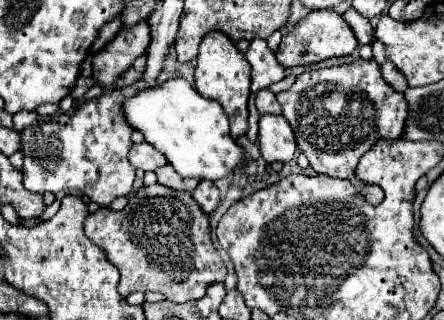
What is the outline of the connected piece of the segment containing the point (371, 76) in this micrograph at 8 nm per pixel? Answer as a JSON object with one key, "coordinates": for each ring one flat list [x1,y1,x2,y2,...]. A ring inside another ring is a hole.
{"coordinates":[[355,59,353,63,329,69,301,73,287,91,281,91,277,95,277,101,281,103,283,115,295,133,297,147,309,159,309,167,321,175,347,179,347,181,355,179,355,167,361,155,373,149,377,141,381,139,395,141,403,137,403,125,407,121,407,109,409,109,405,95,393,91,391,85,383,81,383,77,379,75,379,65,375,61,363,61,363,59]]}

